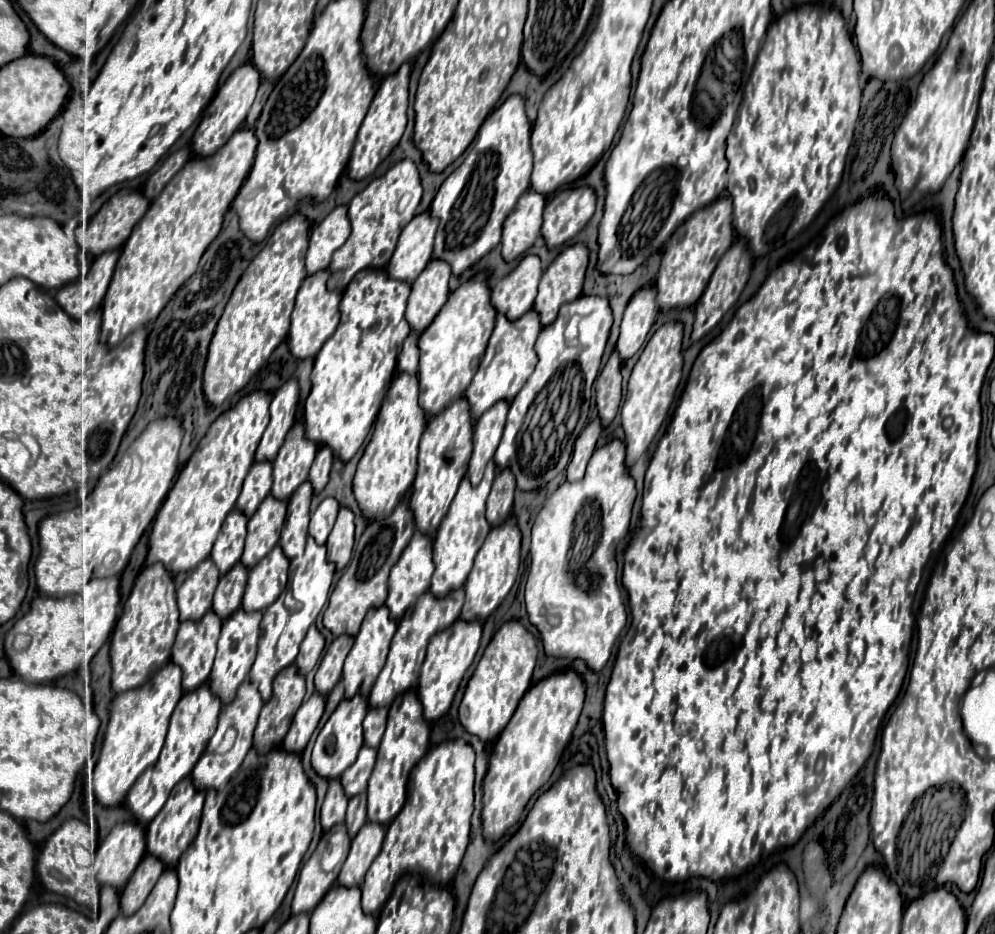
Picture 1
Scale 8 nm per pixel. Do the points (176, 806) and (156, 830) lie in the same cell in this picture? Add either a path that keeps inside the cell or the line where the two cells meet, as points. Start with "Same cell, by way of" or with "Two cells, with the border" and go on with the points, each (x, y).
Same cell, by way of (160, 818), (155, 827)

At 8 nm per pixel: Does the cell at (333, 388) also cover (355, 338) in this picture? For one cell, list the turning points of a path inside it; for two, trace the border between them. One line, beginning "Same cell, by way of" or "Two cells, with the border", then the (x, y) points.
Same cell, by way of (337, 371), (345, 365)

